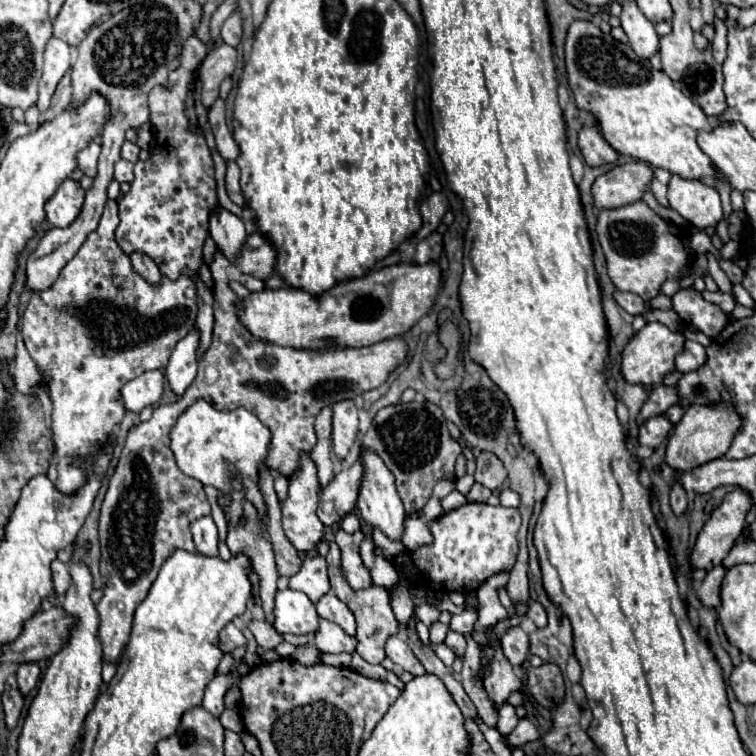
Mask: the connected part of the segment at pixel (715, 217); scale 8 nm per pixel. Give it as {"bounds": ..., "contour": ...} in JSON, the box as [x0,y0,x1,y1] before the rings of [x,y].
{"bounds":[668,175,722,227],"contour":[[[672,175],[668,183],[668,201],[694,227],[714,227],[722,219],[720,195],[712,185],[700,181],[686,181]]]}

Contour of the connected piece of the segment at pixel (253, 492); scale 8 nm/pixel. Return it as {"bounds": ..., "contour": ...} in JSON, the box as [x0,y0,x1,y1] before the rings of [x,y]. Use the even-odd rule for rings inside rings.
{"bounds":[170,399,270,513],"contour":[[[198,399],[194,401],[178,419],[170,431],[170,449],[176,457],[176,463],[182,473],[198,479],[204,485],[214,485],[218,491],[226,489],[242,489],[246,487],[246,499],[256,505],[258,513],[266,513],[264,497],[256,485],[258,469],[264,463],[264,455],[268,451],[270,431],[260,423],[260,419],[246,411],[244,407],[236,407],[232,411],[216,409],[212,403]],[[240,471],[242,483],[230,481],[230,477]]]}

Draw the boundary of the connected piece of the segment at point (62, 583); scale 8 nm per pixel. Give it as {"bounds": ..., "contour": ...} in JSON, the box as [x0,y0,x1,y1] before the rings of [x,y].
{"bounds":[52,559,72,595],"contour":[[[58,559],[52,561],[52,581],[54,581],[54,591],[58,595],[64,595],[68,585],[70,585],[70,581],[72,581],[68,567],[62,561],[58,561]]]}

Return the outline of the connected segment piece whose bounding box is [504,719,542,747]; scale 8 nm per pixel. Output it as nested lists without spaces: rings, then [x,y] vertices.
[[[520,719],[518,725],[514,727],[514,731],[510,733],[510,737],[506,737],[504,741],[510,743],[512,747],[522,747],[522,745],[526,745],[530,741],[538,741],[538,739],[542,739],[538,727],[530,719]]]

